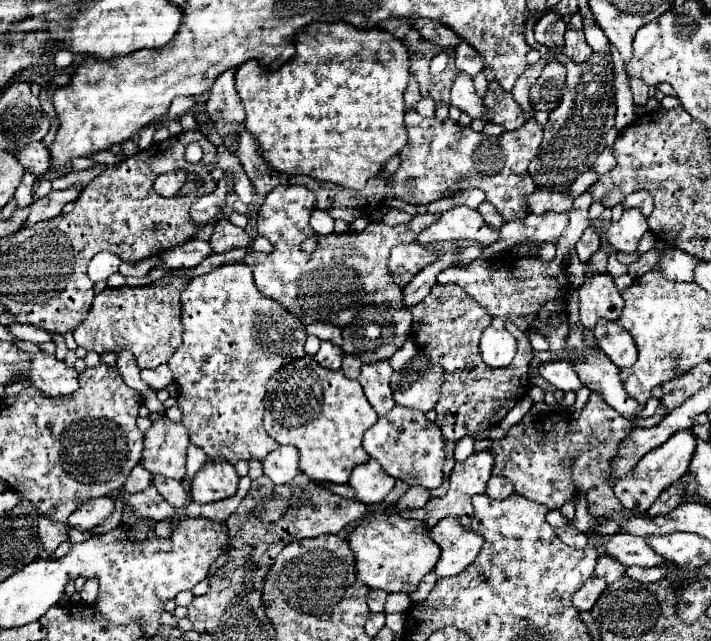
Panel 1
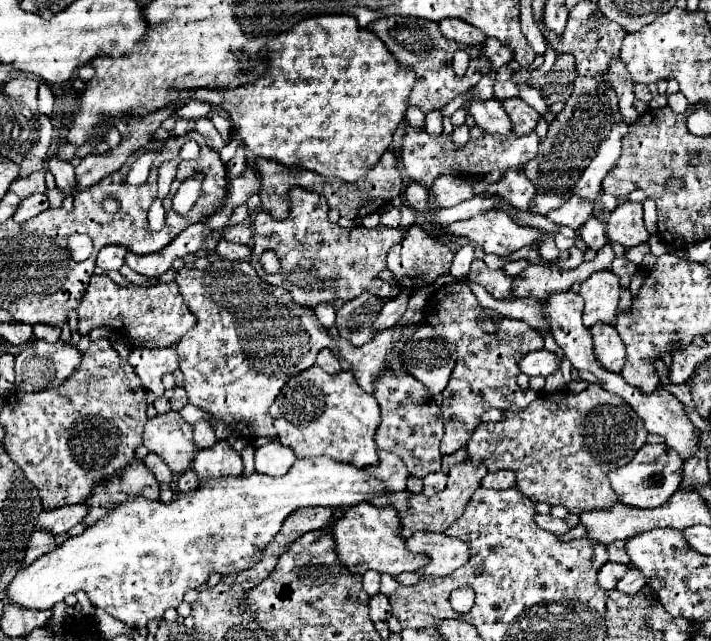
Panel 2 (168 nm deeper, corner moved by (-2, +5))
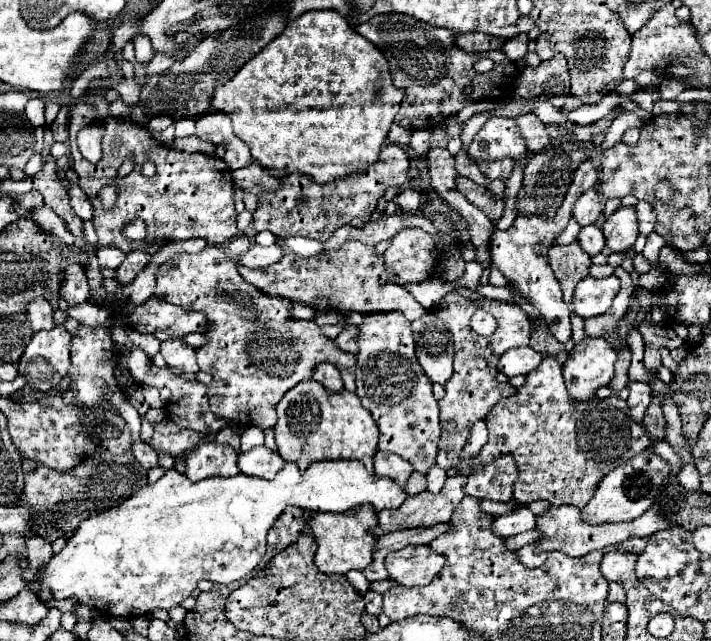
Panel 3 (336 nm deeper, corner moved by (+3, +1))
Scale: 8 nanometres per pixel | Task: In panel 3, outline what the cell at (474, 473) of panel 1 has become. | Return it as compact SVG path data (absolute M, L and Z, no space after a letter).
M454 475L448 477L442 491L438 495L432 495L428 491L408 497L404 501L404 505L400 505L400 509L392 509L392 511L380 511L378 513L378 525L374 527L374 535L384 535L384 533L392 533L392 531L400 531L400 529L414 529L414 527L434 527L438 523L448 523L456 505L464 499L464 485L466 485L466 477L464 475Z

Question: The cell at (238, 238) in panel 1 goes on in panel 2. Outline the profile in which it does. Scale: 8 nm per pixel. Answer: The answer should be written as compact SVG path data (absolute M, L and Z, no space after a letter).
M235 225L235 227L229 227L225 231L225 239L233 241L233 243L249 243L251 235L253 235L251 229L245 227L245 225Z

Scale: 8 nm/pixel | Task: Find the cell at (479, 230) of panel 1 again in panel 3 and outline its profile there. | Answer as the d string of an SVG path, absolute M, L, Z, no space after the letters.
M588 159L584 161L584 165L580 165L574 173L574 181L568 189L568 195L562 203L562 207L558 209L558 213L548 219L548 217L540 217L540 215L518 215L516 221L512 223L510 229L498 229L494 227L490 241L488 241L488 251L490 251L490 265L498 267L504 277L508 279L508 283L532 305L536 307L536 311L542 315L542 319L546 321L550 333L556 337L556 341L566 343L572 337L572 325L570 325L570 309L562 299L562 289L558 279L552 275L552 269L548 265L548 249L550 243L554 241L554 237L558 233L562 233L562 229L568 225L570 221L570 213L572 207L576 203L576 199L592 189L598 181L596 175L596 167L594 163Z

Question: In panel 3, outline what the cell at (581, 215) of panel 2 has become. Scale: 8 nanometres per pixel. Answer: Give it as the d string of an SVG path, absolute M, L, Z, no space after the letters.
M588 189L586 193L582 193L572 209L572 219L578 221L578 225L588 225L588 223L596 223L600 213L604 209L604 203L598 195L596 189Z

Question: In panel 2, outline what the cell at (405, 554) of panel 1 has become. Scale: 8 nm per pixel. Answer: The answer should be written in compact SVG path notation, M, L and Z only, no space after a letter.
M361 503L351 507L341 519L335 521L331 527L331 537L335 541L337 559L355 575L363 575L367 569L399 575L405 571L417 571L427 563L427 557L417 557L417 553L405 549L405 541L401 539L401 523L397 521L397 513L393 513L391 505L375 507L371 503Z

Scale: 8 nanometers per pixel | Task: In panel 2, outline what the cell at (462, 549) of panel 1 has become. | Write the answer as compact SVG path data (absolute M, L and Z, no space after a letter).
M417 531L405 541L405 547L413 553L429 557L429 565L417 569L419 575L449 575L471 557L469 547L461 539L447 537L445 533Z

